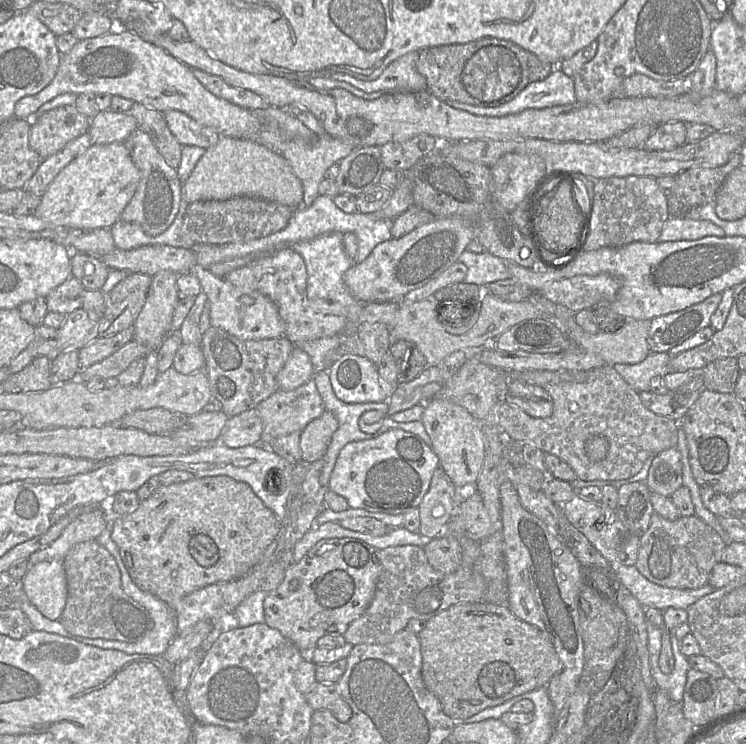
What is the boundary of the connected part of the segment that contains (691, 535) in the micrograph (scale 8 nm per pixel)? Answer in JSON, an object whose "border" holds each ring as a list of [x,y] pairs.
{"border":[[[654,512],[647,531],[640,536],[635,566],[649,581],[658,585],[678,589],[697,589],[708,584],[713,567],[720,560],[726,545],[717,531],[696,515],[679,516],[676,520],[669,520]]]}

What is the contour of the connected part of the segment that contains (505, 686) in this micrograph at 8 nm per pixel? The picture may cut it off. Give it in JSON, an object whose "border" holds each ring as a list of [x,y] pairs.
{"border":[[[466,602],[451,605],[425,622],[424,628],[416,634],[420,642],[422,655],[422,678],[426,688],[434,694],[443,709],[443,712],[454,721],[462,721],[482,710],[500,705],[509,699],[546,686],[551,677],[560,669],[560,659],[548,635],[539,628],[516,617],[505,604]]]}

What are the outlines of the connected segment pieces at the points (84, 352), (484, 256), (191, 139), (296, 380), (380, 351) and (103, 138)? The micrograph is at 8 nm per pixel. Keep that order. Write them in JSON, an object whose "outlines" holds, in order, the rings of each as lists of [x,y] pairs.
{"outlines":[[[[134,324],[108,337],[97,337],[79,350],[79,371],[107,358],[133,339]]],[[[465,249],[458,257],[458,261],[467,266],[464,282],[476,284],[480,288],[510,278],[507,263],[487,251],[474,253]]],[[[163,112],[166,124],[182,146],[198,146],[205,150],[215,145],[221,137],[214,129],[204,126],[183,112]]],[[[294,346],[288,360],[276,377],[277,390],[290,391],[307,383],[315,374],[309,355]]],[[[378,322],[363,323],[358,327],[357,335],[363,344],[364,356],[374,365],[380,363],[391,345],[388,327]]],[[[110,110],[98,111],[90,119],[87,131],[93,144],[124,142],[138,128],[136,119],[129,113],[115,113]]]]}

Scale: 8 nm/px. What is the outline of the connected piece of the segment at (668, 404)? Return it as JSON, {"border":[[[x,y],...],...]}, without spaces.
{"border":[[[701,371],[694,373],[689,382],[676,390],[659,395],[649,391],[639,393],[642,404],[655,414],[681,421],[686,412],[705,390]]]}

